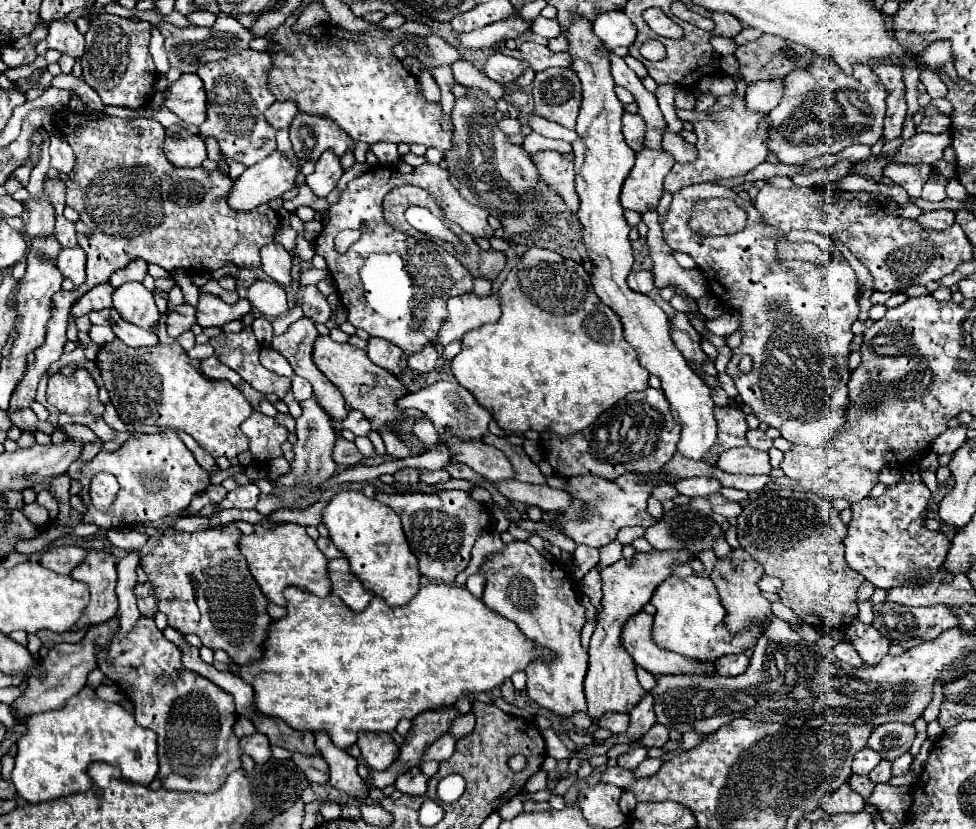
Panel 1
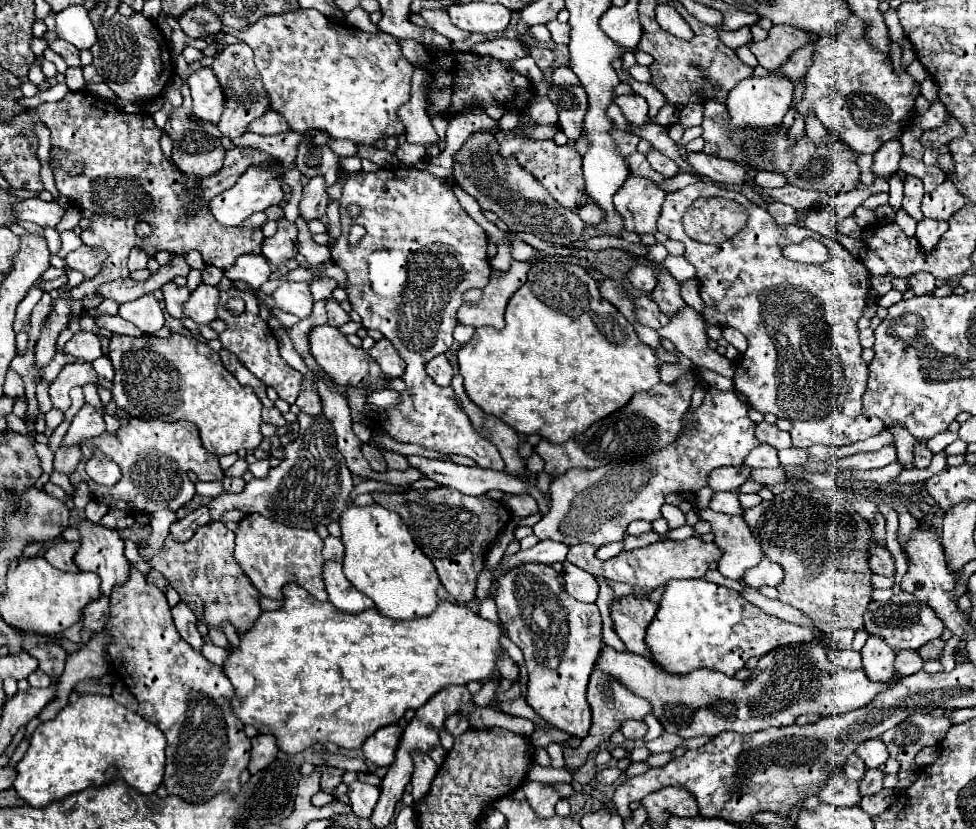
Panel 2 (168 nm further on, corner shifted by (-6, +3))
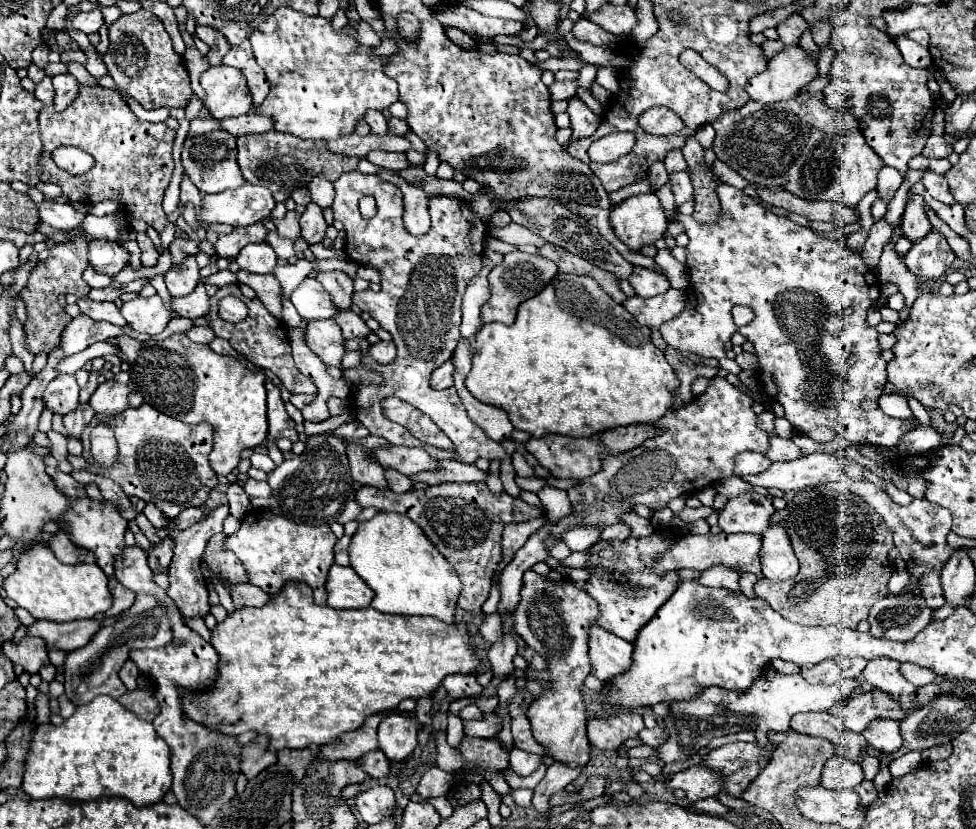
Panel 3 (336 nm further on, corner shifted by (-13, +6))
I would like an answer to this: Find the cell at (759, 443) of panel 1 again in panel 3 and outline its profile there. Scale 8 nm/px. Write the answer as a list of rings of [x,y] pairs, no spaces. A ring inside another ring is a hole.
[[[764,411],[758,415],[758,427],[766,433],[774,433],[774,413],[772,411]]]

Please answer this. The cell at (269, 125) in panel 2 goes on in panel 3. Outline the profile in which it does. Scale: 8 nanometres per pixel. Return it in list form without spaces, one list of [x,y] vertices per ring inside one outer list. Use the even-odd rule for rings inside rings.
[[[246,113],[240,117],[230,117],[222,121],[222,129],[228,131],[234,137],[246,135],[246,133],[268,133],[274,131],[274,119],[266,115],[256,115],[256,113]]]

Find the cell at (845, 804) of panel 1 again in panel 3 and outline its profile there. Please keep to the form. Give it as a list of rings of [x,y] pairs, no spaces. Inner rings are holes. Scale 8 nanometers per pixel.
[[[842,755],[826,761],[822,771],[822,787],[826,789],[854,789],[864,779],[860,763],[848,761]]]

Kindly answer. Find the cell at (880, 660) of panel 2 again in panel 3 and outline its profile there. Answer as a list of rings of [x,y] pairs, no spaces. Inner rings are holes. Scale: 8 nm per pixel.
[[[874,659],[868,661],[866,669],[862,671],[862,677],[876,689],[882,689],[890,693],[896,701],[900,701],[902,709],[914,711],[918,709],[916,705],[916,687],[904,679],[904,675],[898,671],[900,663],[890,661],[890,659]]]

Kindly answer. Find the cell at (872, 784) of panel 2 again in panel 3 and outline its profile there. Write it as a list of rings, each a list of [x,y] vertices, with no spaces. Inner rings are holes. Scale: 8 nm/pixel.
[[[864,779],[854,791],[860,795],[860,801],[862,801],[862,805],[866,805],[866,807],[868,807],[872,801],[876,801],[876,797],[878,797],[874,783],[868,781],[868,779]]]

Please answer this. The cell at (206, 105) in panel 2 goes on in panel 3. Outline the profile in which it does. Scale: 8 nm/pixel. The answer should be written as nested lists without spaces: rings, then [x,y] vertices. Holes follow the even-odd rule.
[[[218,65],[200,75],[200,85],[206,93],[204,105],[216,119],[238,117],[250,111],[250,93],[242,73],[234,67]]]

